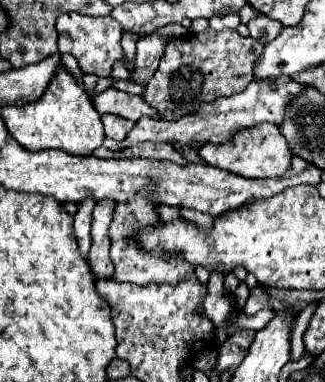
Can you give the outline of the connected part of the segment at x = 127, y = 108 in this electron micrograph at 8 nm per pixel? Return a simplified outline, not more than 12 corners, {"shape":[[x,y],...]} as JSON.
{"shape":[[107,89],[93,97],[101,115],[157,117],[141,95]]}

